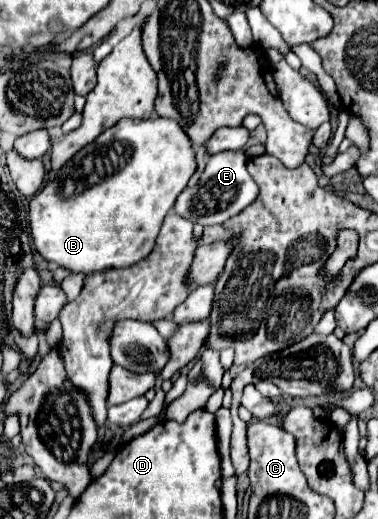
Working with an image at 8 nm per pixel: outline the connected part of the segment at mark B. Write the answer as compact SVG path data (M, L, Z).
M147 118L147 120L119 120L115 126L111 126L109 130L105 130L97 140L93 140L91 144L87 144L83 150L79 150L59 172L59 186L53 188L53 182L49 182L39 194L33 196L31 204L29 204L29 216L31 216L31 238L33 238L33 246L37 252L41 252L41 256L49 262L57 262L73 272L99 272L105 268L125 268L131 266L135 262L139 262L141 258L145 258L155 244L157 232L163 224L165 214L169 212L169 208L175 204L175 198L185 190L189 178L197 172L197 160L195 160L195 150L191 144L191 138L185 136L183 128L179 128L179 124L175 124L175 120L171 118Z

